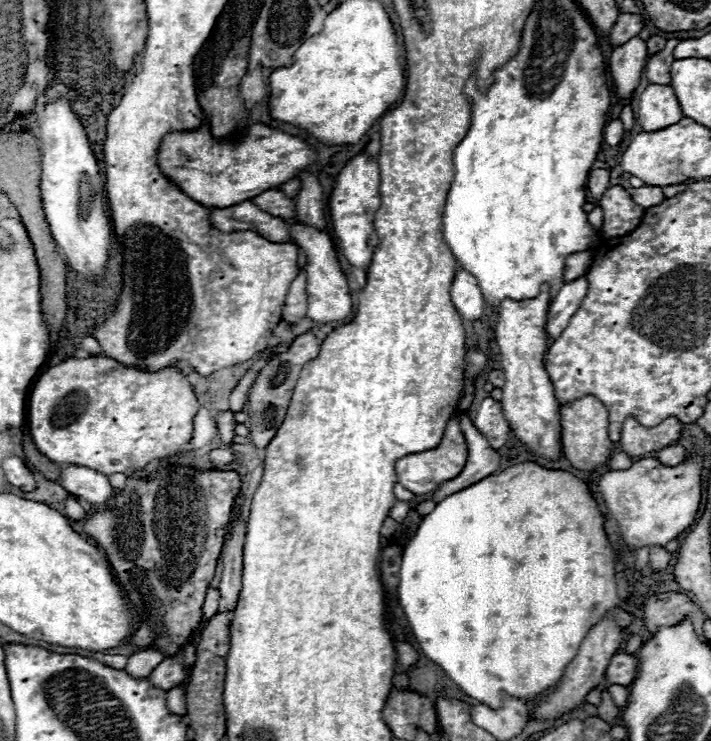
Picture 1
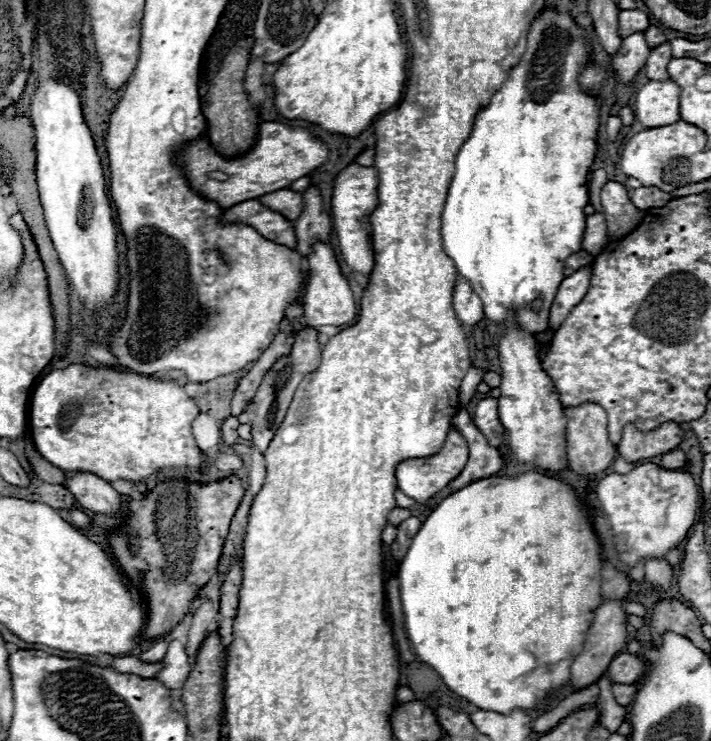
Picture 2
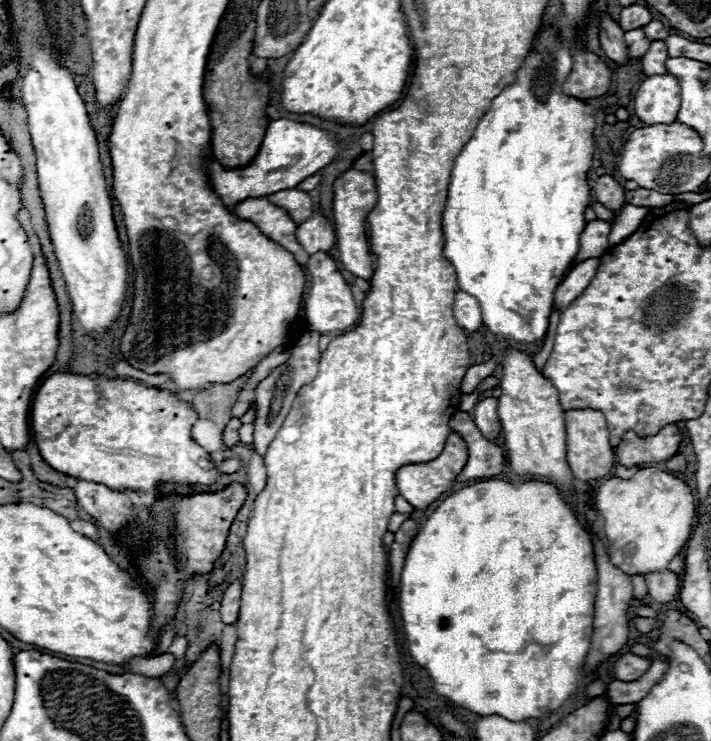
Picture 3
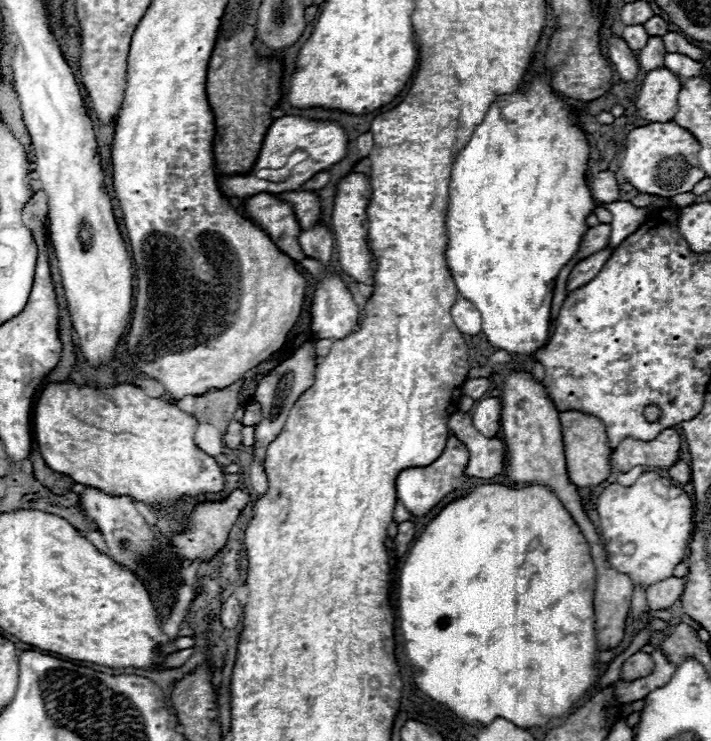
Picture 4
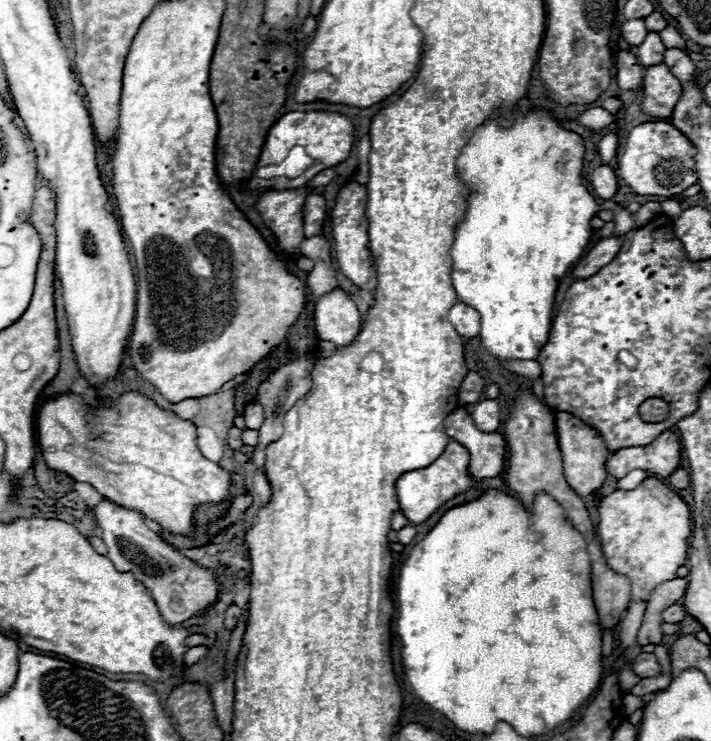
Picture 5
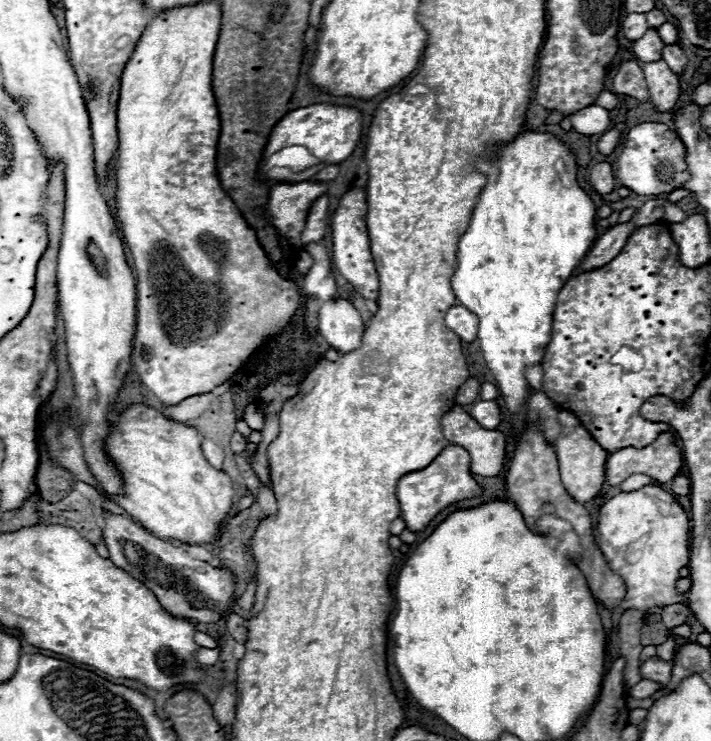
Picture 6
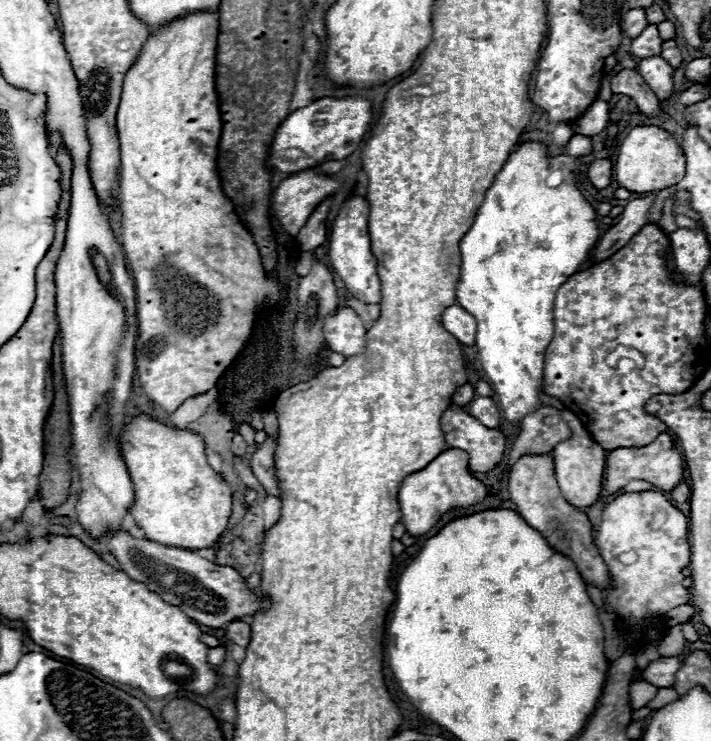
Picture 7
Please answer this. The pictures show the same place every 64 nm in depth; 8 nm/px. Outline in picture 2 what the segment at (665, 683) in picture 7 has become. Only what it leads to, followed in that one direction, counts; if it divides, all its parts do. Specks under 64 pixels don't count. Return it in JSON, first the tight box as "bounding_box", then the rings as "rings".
{"bounding_box":[608,654,646,684],"rings":[[[620,654],[608,666],[610,680],[620,684],[632,684],[640,680],[644,672],[646,672],[646,662],[634,654]]]}

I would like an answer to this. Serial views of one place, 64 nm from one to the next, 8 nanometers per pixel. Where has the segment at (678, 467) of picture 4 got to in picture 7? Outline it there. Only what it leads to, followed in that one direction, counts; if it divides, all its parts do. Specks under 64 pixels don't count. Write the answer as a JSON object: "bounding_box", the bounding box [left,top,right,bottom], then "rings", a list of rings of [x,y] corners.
{"bounding_box":[670,482,690,504],"rings":[[[680,482],[680,484],[672,490],[670,496],[672,496],[674,502],[680,502],[680,504],[682,504],[682,502],[688,502],[688,500],[690,500],[690,488],[688,488],[688,484],[686,484],[686,482]]]}

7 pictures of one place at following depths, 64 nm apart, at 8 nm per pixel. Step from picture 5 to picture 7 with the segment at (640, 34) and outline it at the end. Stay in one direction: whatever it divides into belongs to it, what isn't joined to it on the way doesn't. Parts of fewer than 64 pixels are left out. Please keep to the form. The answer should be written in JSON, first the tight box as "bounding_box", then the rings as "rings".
{"bounding_box":[622,8,648,38],"rings":[[[630,8],[626,14],[622,15],[622,30],[630,38],[636,38],[646,26],[648,26],[648,20],[646,20],[644,8]]]}

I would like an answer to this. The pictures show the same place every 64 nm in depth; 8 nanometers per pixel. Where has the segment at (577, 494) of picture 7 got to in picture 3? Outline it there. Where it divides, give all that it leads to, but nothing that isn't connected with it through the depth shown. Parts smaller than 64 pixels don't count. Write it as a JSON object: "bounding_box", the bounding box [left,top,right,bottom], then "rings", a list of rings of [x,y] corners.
{"bounding_box":[564,410,614,482],"rings":[[[568,410],[564,412],[566,426],[566,460],[576,480],[588,482],[596,478],[604,478],[610,474],[614,466],[614,448],[608,442],[608,424],[602,412],[598,410]]]}

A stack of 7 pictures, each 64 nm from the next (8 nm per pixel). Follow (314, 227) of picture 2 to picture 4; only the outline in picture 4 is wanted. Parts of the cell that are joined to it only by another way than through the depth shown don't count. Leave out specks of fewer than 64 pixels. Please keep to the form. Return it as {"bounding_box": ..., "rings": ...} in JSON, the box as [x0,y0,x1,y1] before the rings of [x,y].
{"bounding_box":[298,226,334,270],"rings":[[[316,226],[316,228],[308,230],[308,232],[302,230],[300,236],[298,236],[298,242],[302,246],[302,252],[308,258],[318,260],[324,270],[330,268],[330,258],[332,258],[332,250],[334,250],[334,238],[332,238],[328,228]]]}

